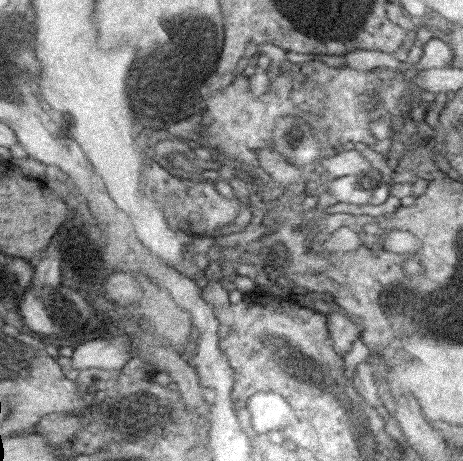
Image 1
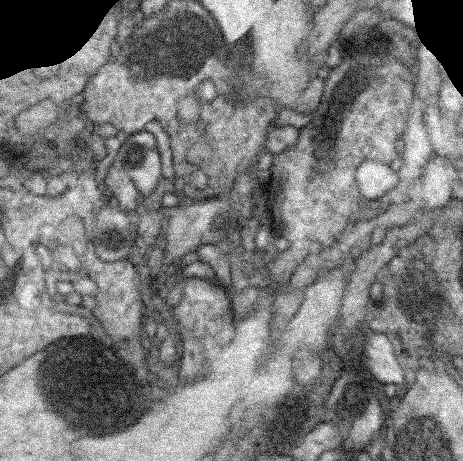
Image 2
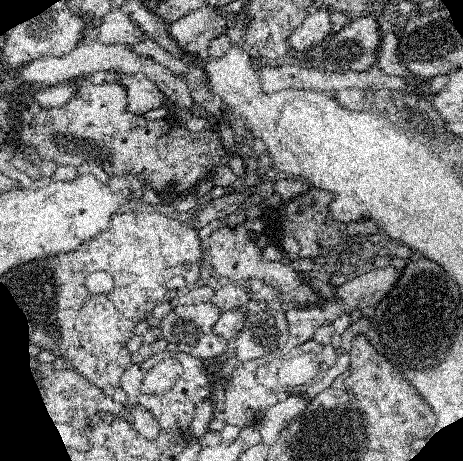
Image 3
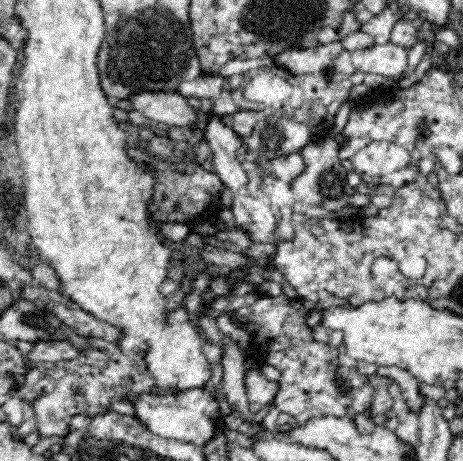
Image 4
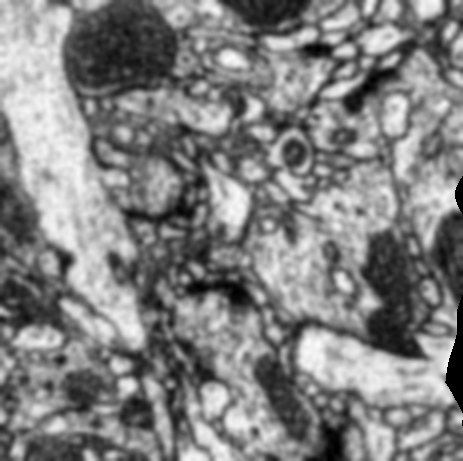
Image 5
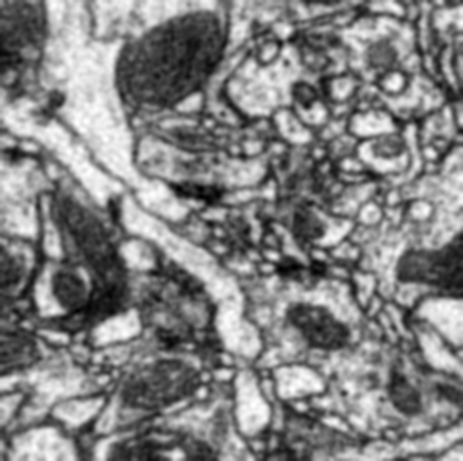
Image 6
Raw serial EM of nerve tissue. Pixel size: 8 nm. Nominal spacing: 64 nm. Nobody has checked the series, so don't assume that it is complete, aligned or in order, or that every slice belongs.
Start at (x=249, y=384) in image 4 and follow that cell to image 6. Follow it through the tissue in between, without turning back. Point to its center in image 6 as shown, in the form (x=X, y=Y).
(x=295, y=383)

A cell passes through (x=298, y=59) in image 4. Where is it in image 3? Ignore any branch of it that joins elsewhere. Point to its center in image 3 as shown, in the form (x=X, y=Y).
(x=271, y=426)

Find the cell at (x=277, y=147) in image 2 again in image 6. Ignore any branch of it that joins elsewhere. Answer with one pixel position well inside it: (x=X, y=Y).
(x=366, y=284)

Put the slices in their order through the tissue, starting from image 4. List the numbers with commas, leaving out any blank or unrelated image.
4, 3, 5, 2, 1, 6

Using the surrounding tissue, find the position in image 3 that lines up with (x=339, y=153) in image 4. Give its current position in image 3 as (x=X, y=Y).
(x=198, y=361)

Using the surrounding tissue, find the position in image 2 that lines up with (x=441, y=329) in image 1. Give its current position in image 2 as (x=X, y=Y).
(x=247, y=41)

